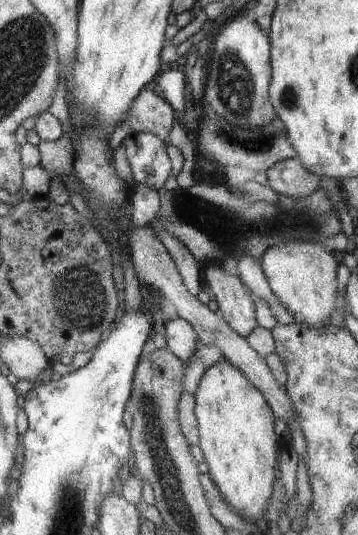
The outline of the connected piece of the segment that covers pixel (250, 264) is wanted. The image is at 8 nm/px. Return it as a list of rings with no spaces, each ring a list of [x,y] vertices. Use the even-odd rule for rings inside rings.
[[[250,256],[237,257],[236,261],[236,267],[239,269],[239,278],[246,285],[250,293],[256,299],[266,301],[280,324],[294,324],[295,319],[288,313],[288,309],[280,303],[268,285],[261,262]]]

